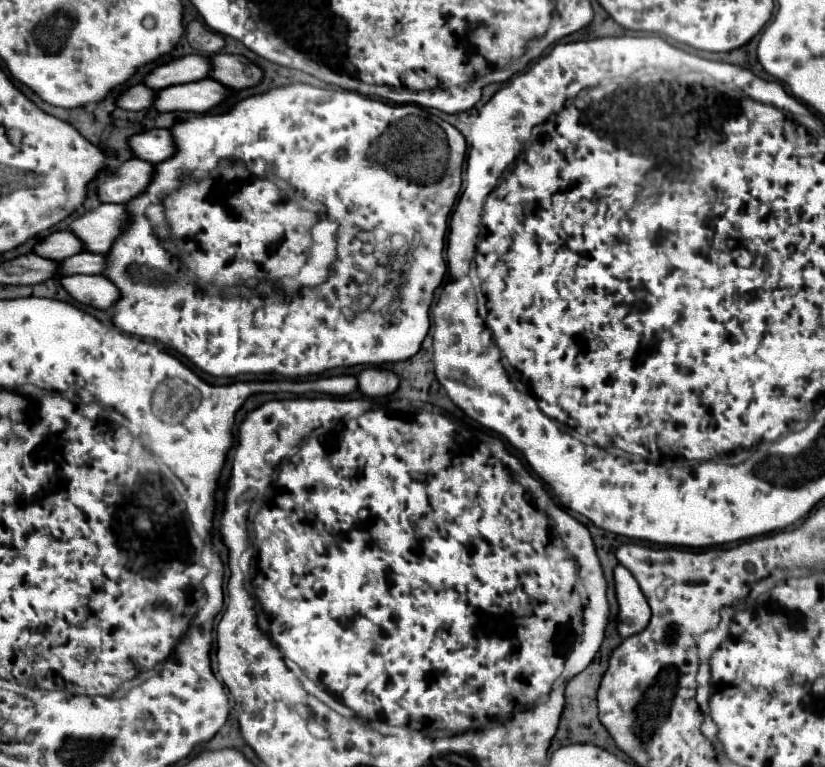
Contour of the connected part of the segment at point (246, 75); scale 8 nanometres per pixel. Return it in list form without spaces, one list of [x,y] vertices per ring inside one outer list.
[[[213,54],[209,56],[211,70],[209,78],[225,84],[225,88],[241,90],[259,84],[263,72],[251,64],[245,56],[231,56],[231,54]]]

